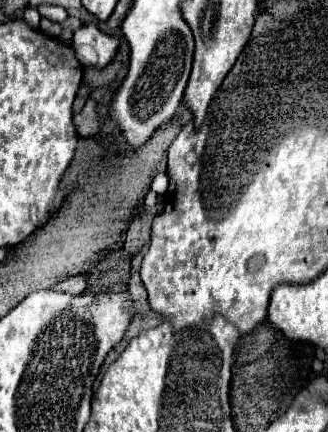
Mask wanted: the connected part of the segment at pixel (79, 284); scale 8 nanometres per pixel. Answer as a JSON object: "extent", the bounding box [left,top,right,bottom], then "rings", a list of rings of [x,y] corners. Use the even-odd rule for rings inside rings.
{"extent":[53,275,87,293],"rings":[[[81,275],[77,277],[69,277],[63,283],[59,283],[57,287],[53,287],[55,291],[65,291],[65,293],[83,293],[87,289],[87,279],[83,279]]]}

